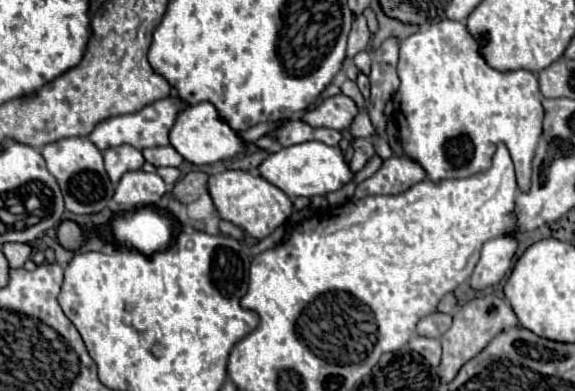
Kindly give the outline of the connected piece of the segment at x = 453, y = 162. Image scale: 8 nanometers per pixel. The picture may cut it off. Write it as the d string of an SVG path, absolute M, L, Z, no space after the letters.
M441 21L441 23L435 23L431 27L427 27L425 31L417 31L413 33L411 37L403 39L401 43L401 51L399 51L399 79L401 79L401 85L397 89L397 97L393 97L393 115L395 115L395 121L399 125L399 139L401 139L401 147L403 151L407 153L409 159L413 159L415 163L419 163L427 177L433 181L433 183L439 183L443 179L451 179L451 177L465 177L465 175L475 175L475 173L483 173L491 167L491 157L497 149L499 143L505 143L505 147L509 149L509 155L513 159L513 165L515 165L515 175L517 175L517 187L519 191L529 191L531 187L531 161L533 161L533 155L535 155L535 147L537 147L537 141L541 137L541 121L543 121L543 107L541 107L541 91L539 91L539 83L537 77L531 73L531 71L525 71L525 69L519 69L519 71L509 71L509 73L499 73L495 69L491 69L485 59L479 55L479 43L467 33L465 29L465 23L461 21Z

